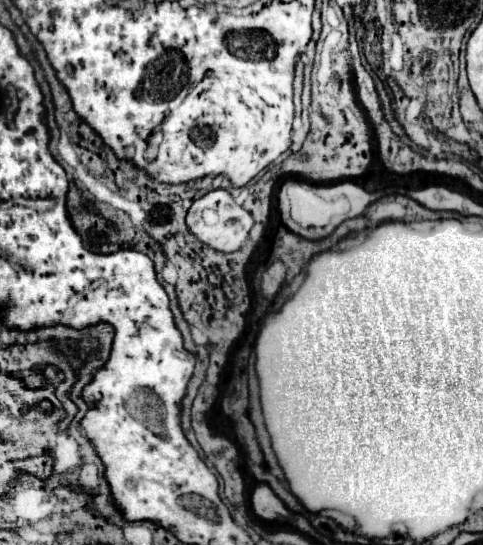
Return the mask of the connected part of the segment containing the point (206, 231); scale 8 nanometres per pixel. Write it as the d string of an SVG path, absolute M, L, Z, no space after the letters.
M214 189L192 203L192 207L188 209L188 215L186 215L186 225L188 225L190 233L204 245L208 245L216 251L232 253L244 245L244 241L254 225L254 219L244 207L240 207L232 199L232 195L226 189Z

